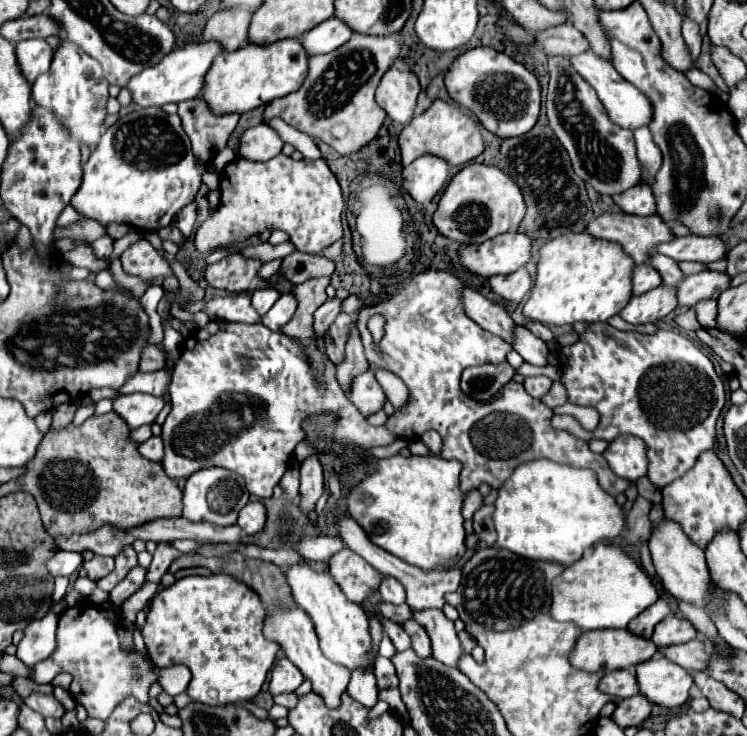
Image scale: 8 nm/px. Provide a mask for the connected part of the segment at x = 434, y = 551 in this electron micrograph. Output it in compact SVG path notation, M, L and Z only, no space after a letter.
M397 454L379 460L377 470L349 494L347 506L351 516L367 532L369 540L403 562L423 570L455 568L467 550L459 472L459 460L445 460L433 454L409 458Z

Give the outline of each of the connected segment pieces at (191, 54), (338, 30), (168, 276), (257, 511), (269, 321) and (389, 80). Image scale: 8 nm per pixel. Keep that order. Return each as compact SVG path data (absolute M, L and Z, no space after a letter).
M193 42L193 44L183 46L183 48L175 48L159 64L149 66L147 70L135 74L125 88L131 92L133 102L141 108L163 106L169 102L179 104L183 100L191 100L191 98L201 94L203 78L205 78L207 70L211 68L211 64L219 52L221 52L221 48L215 42Z
M329 18L319 26L311 28L309 32L305 32L301 36L301 44L307 56L315 56L315 54L333 52L335 48L345 44L351 36L353 36L353 30L347 24L339 22L337 18Z
M141 238L133 246L129 246L123 252L121 262L123 262L123 270L127 274L139 276L143 280L151 280L151 278L161 276L164 280L163 288L167 292L174 292L179 288L178 279L173 274L169 262L165 262L159 256L159 252L151 246L151 242L145 238Z
M249 502L241 514L239 514L239 520L237 524L247 532L247 534L257 534L263 530L265 526L265 520L267 520L267 510L263 506L263 502Z
M281 294L281 298L273 304L273 308L261 318L261 322L269 328L269 330L279 330L279 326L287 324L291 320L291 316L295 314L297 302L293 294Z
M391 66L377 86L375 100L387 112L387 116L399 124L407 124L413 118L413 108L421 92L419 80L409 70Z

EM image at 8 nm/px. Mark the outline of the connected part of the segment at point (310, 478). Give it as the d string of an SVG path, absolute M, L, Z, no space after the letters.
M305 458L301 464L299 486L299 510L309 514L315 510L315 502L323 494L323 468L317 458Z

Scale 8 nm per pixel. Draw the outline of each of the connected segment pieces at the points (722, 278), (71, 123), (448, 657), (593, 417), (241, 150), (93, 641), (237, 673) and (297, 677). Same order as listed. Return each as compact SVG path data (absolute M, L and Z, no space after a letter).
M699 272L685 276L681 286L677 288L677 298L681 306L695 306L701 300L717 300L723 290L729 288L731 276L725 272Z
M61 38L59 48L53 52L49 70L45 74L41 74L35 80L35 84L31 86L31 98L39 106L47 106L49 110L55 110L55 114L61 116L61 122L79 138L81 144L95 148L99 144L101 134L105 132L103 120L107 116L107 112L105 112L105 106L109 100L107 88L109 88L109 84L103 78L103 70L99 66L99 62L95 62L91 56L87 56L73 42Z
M411 610L413 620L419 622L431 640L431 656L435 656L445 666L457 666L459 656L463 654L461 642L453 628L453 622L445 618L441 610Z
M567 402L567 404L559 406L559 408L555 408L553 412L555 414L571 414L571 416L575 416L581 422L581 426L587 428L587 430L595 430L595 426L599 422L599 412L595 408L591 408L591 406L577 406L577 404Z
M257 124L241 134L235 156L253 162L267 162L275 158L281 152L281 148L283 140L279 138L279 134L267 124Z
M97 606L67 608L59 616L57 650L43 662L33 666L33 680L37 684L49 684L57 674L67 672L73 676L71 694L87 708L91 718L107 720L119 702L127 696L135 696L139 702L149 700L149 686L157 680L151 662L139 652L123 654L119 650L117 624L103 618Z
M227 574L211 576L187 576L177 580L169 588L161 588L151 600L147 622L141 630L149 658L159 666L167 668L173 664L183 664L191 670L191 682L187 694L209 706L225 706L235 702L251 700L259 694L269 668L275 662L279 644L263 636L263 624L267 618L267 608L261 604L259 596L243 582Z
M285 656L279 658L271 670L271 682L269 682L269 692L283 694L283 692L295 692L303 684L303 674L297 670L295 664L291 664Z

